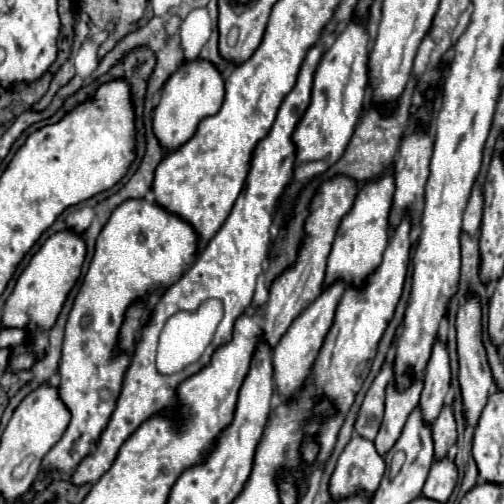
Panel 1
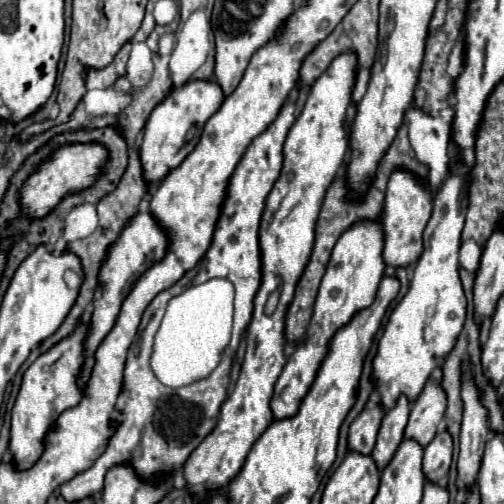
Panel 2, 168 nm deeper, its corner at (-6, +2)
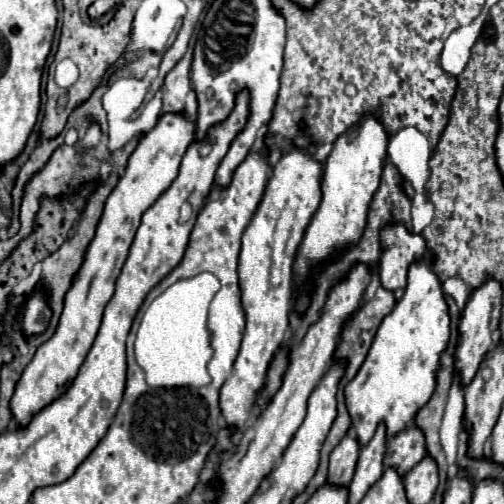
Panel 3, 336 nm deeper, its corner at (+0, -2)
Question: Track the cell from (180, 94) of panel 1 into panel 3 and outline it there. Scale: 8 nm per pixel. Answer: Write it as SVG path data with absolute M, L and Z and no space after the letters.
M168 112L160 116L156 126L140 138L118 186L112 190L110 198L106 200L104 216L98 224L94 240L88 246L84 264L78 276L74 278L72 288L66 294L64 312L60 316L60 324L54 336L36 350L34 358L22 372L22 378L18 380L16 392L10 400L10 410L16 426L20 428L26 426L42 408L58 400L72 386L96 338L104 308L114 294L116 278L128 258L130 246L134 242L134 234L140 226L140 218L178 176L182 156L186 154L194 138L196 138L196 120L186 118L184 112L174 112L174 114Z

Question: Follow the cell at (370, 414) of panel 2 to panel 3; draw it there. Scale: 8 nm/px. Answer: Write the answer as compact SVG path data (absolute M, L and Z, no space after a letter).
M346 434L342 442L330 454L330 468L328 468L328 482L338 486L348 486L352 482L356 462L360 454L360 442L356 436Z

